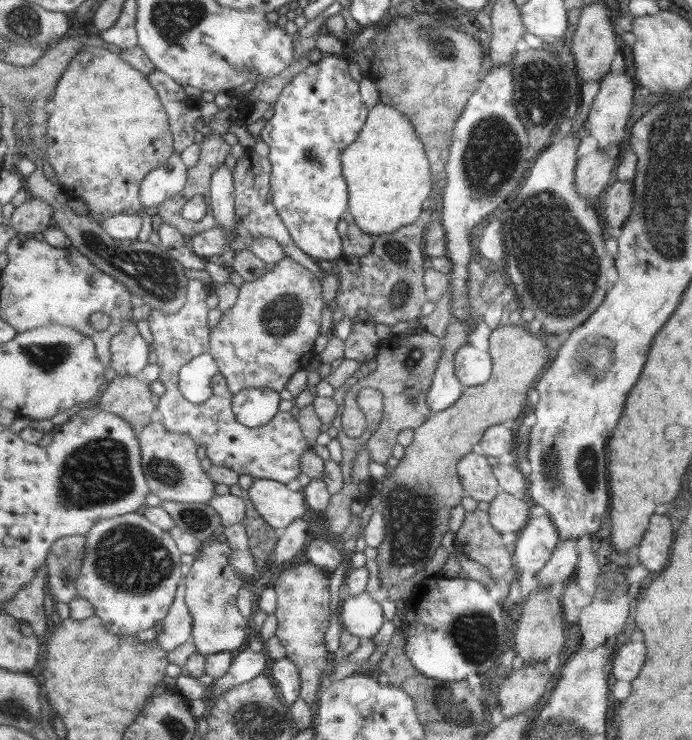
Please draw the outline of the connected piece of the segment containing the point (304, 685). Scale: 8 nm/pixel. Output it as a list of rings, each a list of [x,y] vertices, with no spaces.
[[[309,561],[299,566],[287,566],[277,572],[272,580],[277,597],[275,617],[276,637],[286,649],[286,658],[299,670],[300,698],[315,709],[319,699],[318,691],[324,685],[324,678],[331,670],[328,663],[329,650],[326,649],[325,635],[330,624],[330,578],[326,570],[318,569]]]

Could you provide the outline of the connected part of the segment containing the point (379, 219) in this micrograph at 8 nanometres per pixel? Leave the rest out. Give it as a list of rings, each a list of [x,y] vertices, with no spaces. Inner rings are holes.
[[[378,102],[370,109],[366,123],[354,143],[347,146],[341,157],[342,173],[346,179],[350,210],[355,224],[365,234],[381,236],[391,234],[402,227],[415,224],[423,212],[424,200],[430,198],[434,180],[430,176],[430,164],[426,158],[425,146],[418,139],[412,124],[396,108]]]

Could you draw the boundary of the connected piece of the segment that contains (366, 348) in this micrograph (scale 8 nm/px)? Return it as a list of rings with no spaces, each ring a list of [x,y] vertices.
[[[365,310],[357,311],[357,322],[345,340],[344,356],[358,362],[367,362],[378,354],[381,339],[374,329],[376,322]]]

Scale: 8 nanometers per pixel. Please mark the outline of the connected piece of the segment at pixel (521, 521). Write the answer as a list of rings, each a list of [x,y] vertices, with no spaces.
[[[501,491],[489,502],[489,521],[502,535],[519,532],[527,523],[532,505],[523,495]]]

